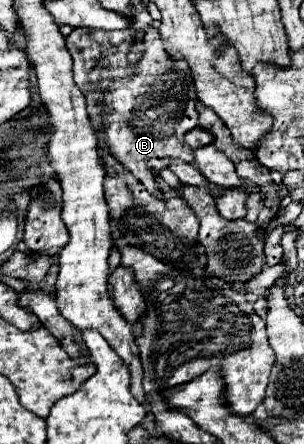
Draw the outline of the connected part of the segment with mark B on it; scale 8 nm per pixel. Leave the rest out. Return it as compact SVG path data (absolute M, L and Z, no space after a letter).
M149 27L147 33L141 39L143 45L143 59L139 63L129 63L129 51L137 43L131 29L125 31L101 31L101 29L73 29L67 37L67 49L73 57L73 73L75 83L83 91L87 99L87 111L93 125L95 135L109 147L109 153L133 173L133 177L145 185L147 191L159 193L153 175L159 173L159 169L167 167L169 157L179 157L187 163L193 161L193 151L185 147L183 135L185 131L191 131L197 127L197 111L195 111L195 87L193 87L193 75L189 71L189 65L185 61L173 61L173 57L165 51L165 41L159 37L161 33L155 27Z

